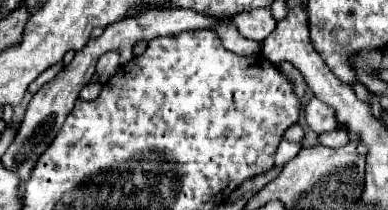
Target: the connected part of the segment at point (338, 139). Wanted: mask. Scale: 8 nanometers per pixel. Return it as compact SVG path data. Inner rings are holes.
M339 127L339 129L335 129L333 133L323 133L323 135L319 135L319 139L321 139L321 143L327 145L327 147L341 147L341 145L345 145L345 143L349 141L349 135L347 135L347 131L345 131L343 127Z

